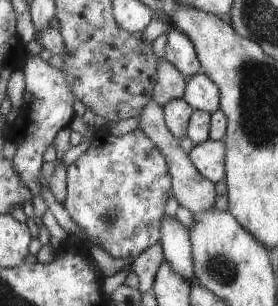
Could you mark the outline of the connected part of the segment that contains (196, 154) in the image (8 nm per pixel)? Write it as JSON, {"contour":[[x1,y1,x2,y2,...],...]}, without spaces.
{"contour":[[209,137,205,142,194,145,189,156,203,176,215,184,226,178,227,144]]}

